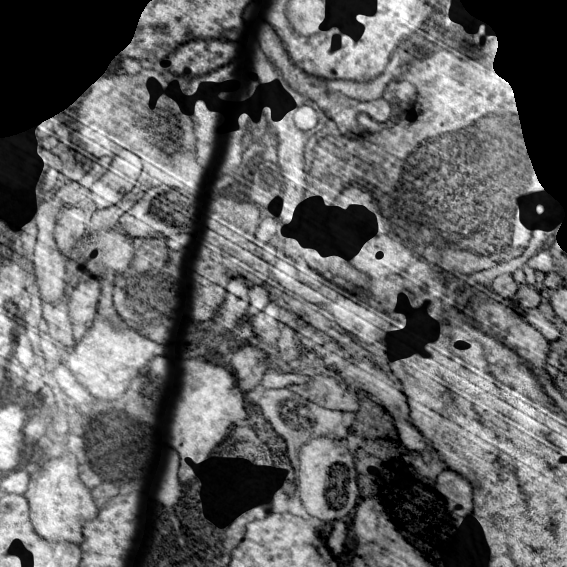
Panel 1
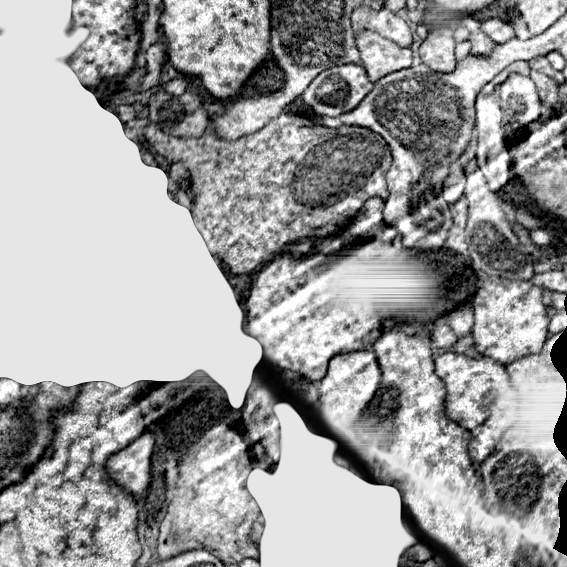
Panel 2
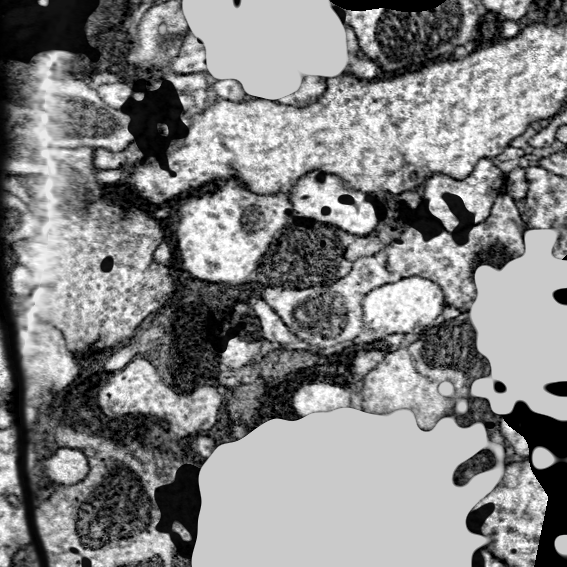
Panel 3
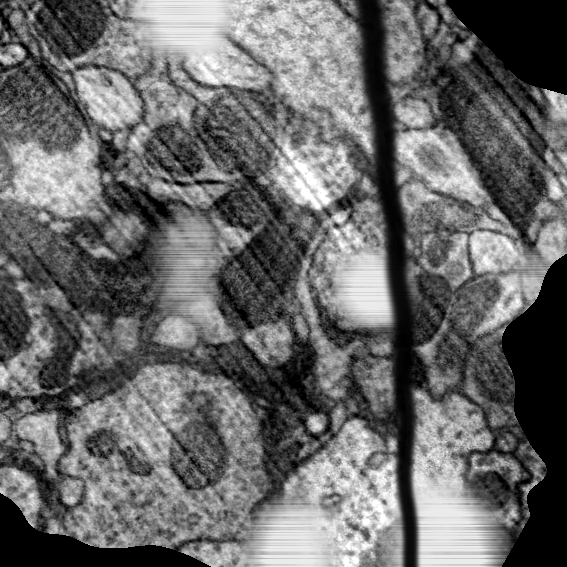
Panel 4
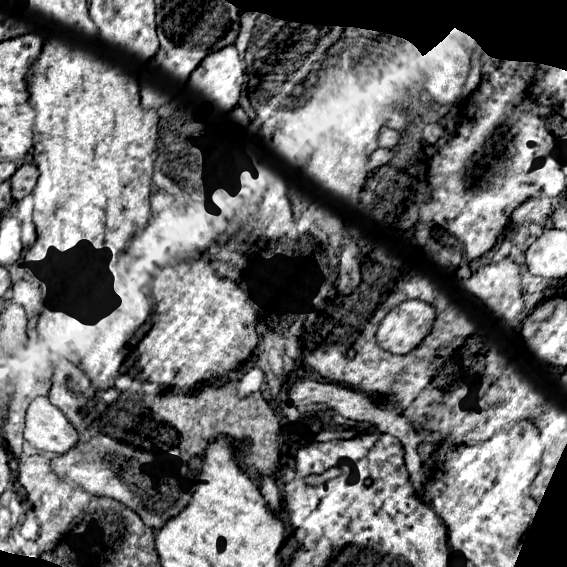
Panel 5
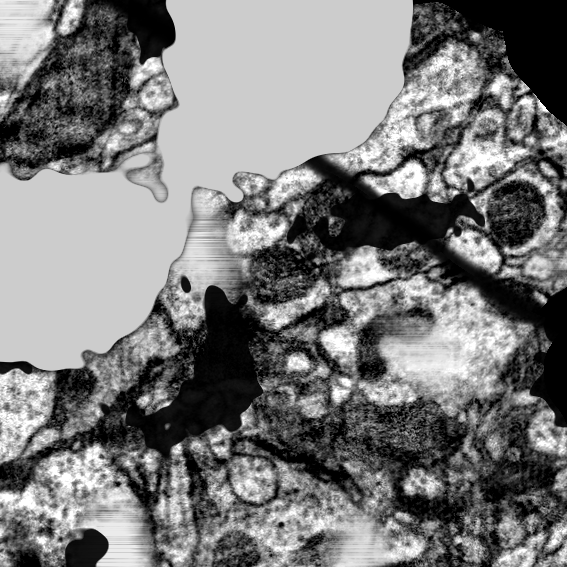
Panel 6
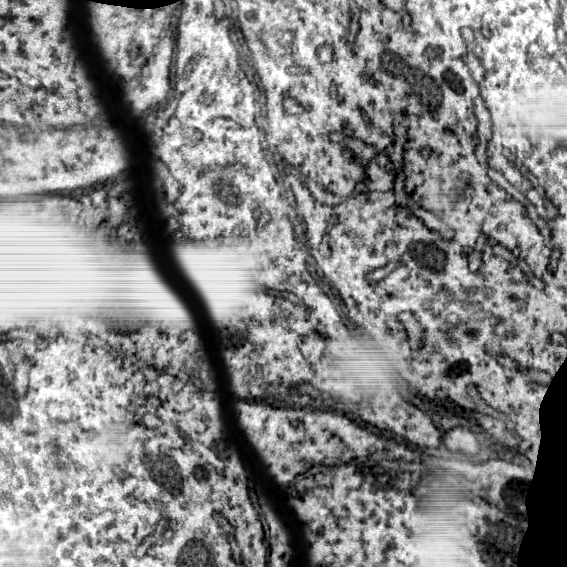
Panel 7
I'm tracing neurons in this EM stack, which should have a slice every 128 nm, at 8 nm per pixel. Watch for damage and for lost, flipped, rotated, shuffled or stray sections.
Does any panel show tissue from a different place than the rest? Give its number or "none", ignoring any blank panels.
7

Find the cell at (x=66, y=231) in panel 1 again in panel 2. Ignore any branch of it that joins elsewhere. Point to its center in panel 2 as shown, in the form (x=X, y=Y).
(x=436, y=51)

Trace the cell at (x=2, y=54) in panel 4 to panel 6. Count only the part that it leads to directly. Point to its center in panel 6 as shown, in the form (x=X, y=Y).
(x=537, y=267)

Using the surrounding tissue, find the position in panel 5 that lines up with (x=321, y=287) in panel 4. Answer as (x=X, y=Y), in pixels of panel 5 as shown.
(x=245, y=309)

